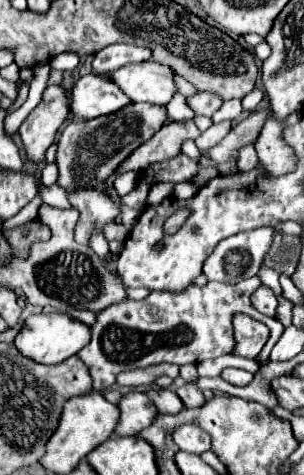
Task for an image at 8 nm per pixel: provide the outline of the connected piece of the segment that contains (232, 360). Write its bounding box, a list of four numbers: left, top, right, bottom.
[197,355,260,377]

